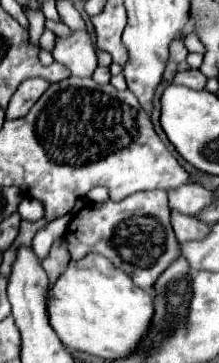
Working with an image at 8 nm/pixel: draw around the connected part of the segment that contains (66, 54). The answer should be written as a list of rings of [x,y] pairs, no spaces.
[[[84,29],[72,31],[68,37],[56,37],[52,57],[54,61],[66,65],[76,77],[92,77],[98,65],[96,51]]]

